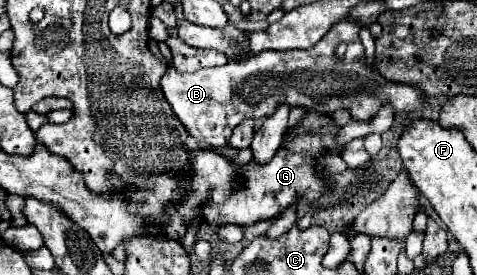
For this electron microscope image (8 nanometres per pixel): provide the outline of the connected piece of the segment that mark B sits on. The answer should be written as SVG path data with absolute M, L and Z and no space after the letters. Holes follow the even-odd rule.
M342 20L338 26L330 28L330 34L322 38L316 46L308 50L266 50L262 54L256 54L252 58L236 58L230 60L222 68L210 68L210 70L200 70L194 74L180 74L174 66L168 66L168 72L162 78L162 90L166 100L170 102L172 110L180 118L180 122L186 126L188 134L198 138L206 146L228 146L232 130L246 118L266 118L274 114L274 110L280 104L286 104L290 108L302 106L304 110L316 110L318 114L332 114L334 110L348 110L352 120L368 122L372 120L378 110L384 104L390 104L394 114L400 112L412 112L418 110L418 102L424 102L426 94L422 94L416 86L406 86L406 84L396 84L384 80L378 70L366 62L364 56L364 46L360 42L359 31L361 27L356 22ZM340 42L346 42L346 54L344 58L336 58L336 46Z

